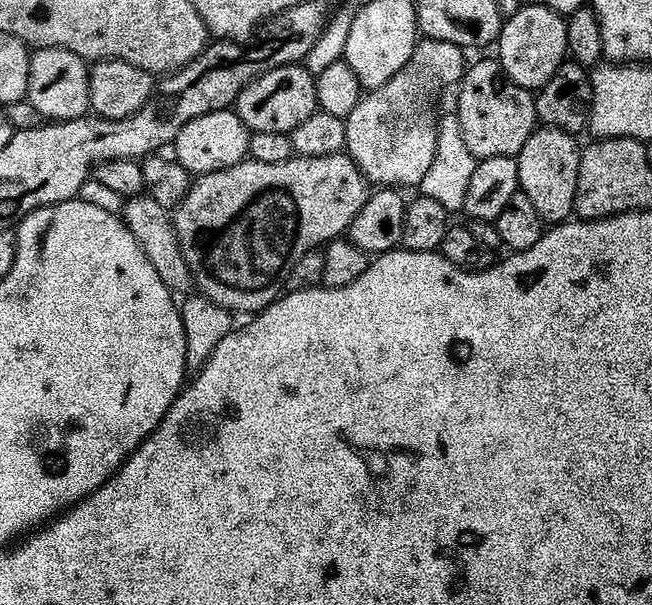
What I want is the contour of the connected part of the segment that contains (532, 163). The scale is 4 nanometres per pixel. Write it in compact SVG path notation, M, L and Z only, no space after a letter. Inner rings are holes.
M537 127L536 133L526 142L520 151L520 187L534 202L538 214L545 222L568 222L573 219L576 210L576 191L580 177L581 149L571 135L557 132L555 128Z

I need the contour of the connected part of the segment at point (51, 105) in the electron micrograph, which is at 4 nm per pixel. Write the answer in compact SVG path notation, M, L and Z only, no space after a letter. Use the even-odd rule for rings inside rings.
M42 48L33 51L27 101L48 122L85 119L92 106L89 61L65 48Z

